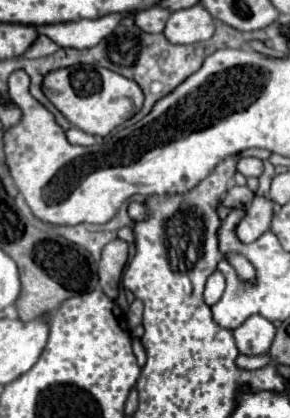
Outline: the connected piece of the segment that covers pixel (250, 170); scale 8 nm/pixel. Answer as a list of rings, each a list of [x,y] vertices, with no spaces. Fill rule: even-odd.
[[[241,158],[241,160],[237,162],[237,170],[239,170],[245,178],[249,178],[249,176],[259,178],[259,176],[263,174],[263,162],[261,162],[259,158]]]

